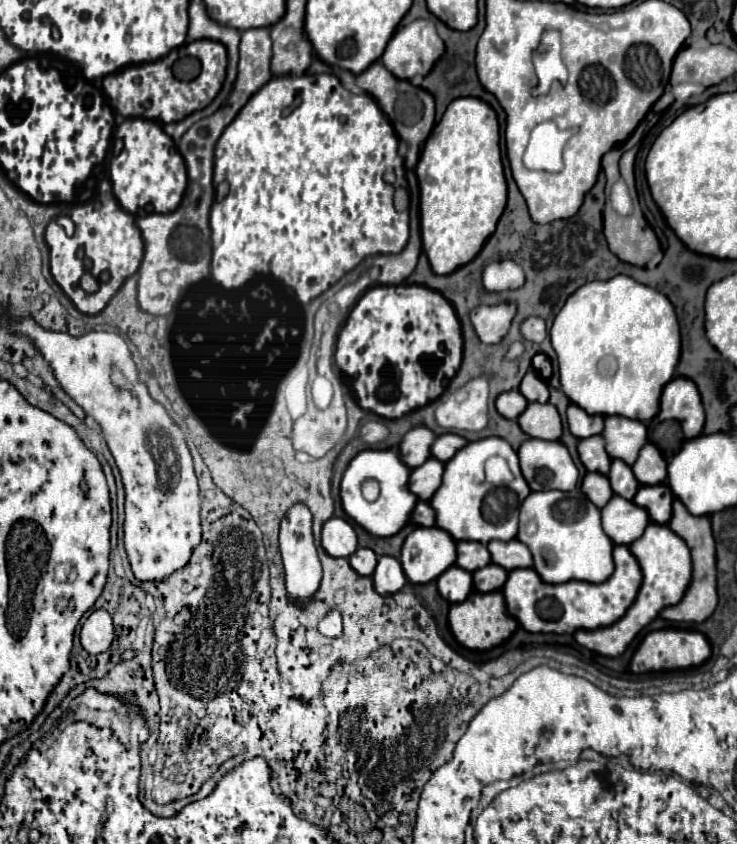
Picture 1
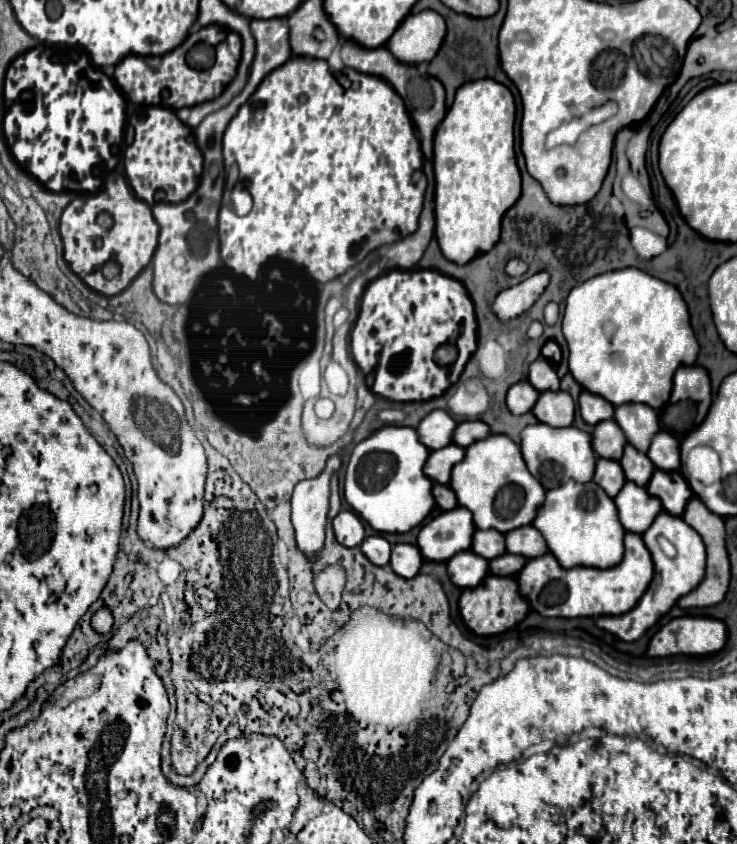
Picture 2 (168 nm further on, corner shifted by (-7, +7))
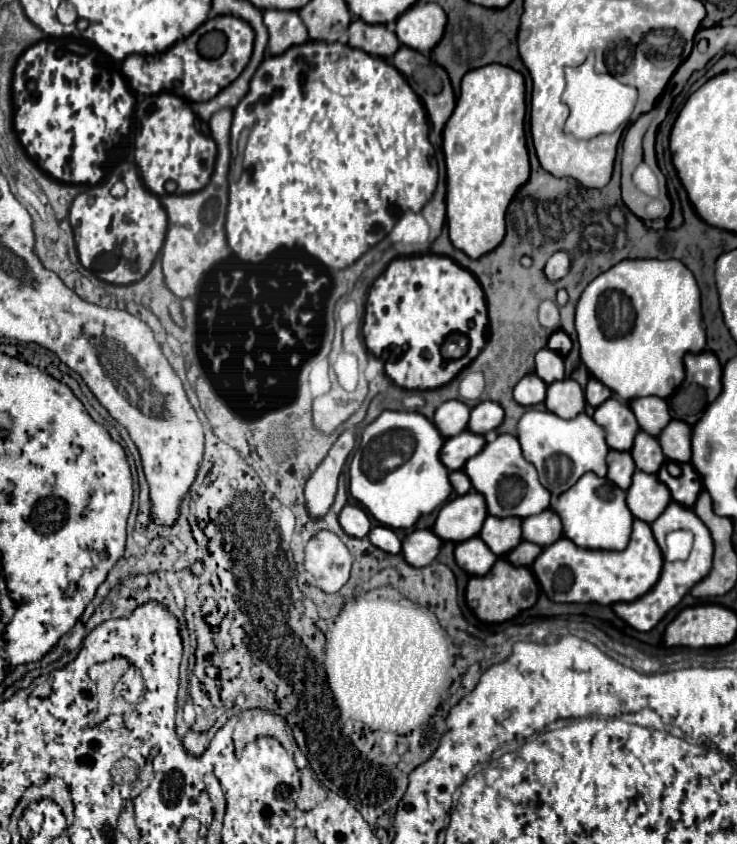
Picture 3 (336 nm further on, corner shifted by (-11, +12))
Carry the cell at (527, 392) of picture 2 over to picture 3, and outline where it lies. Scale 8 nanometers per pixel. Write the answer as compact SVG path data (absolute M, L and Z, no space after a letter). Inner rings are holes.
M535 373L531 375L525 375L517 385L515 385L515 391L513 391L513 397L519 405L537 405L545 399L545 391L547 391L547 383L541 383L541 379L537 379Z

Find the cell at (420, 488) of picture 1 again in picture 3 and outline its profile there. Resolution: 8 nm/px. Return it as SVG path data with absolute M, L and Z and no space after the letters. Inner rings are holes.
M463 431L461 435L449 437L443 443L441 461L443 461L443 465L447 469L459 471L459 469L463 469L467 459L471 459L473 455L477 455L481 451L483 445L485 445L485 437L483 435L473 435L471 431Z

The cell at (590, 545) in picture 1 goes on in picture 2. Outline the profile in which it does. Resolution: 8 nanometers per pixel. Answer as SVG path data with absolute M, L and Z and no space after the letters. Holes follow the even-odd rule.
M569 480L561 488L549 490L545 504L533 520L533 526L543 534L549 552L557 556L563 568L573 568L577 564L611 568L613 564L621 562L625 528L619 522L613 498L609 498L601 486L595 486L595 482L579 484Z

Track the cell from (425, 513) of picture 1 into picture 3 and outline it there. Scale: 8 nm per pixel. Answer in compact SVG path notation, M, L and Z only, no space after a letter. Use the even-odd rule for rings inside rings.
M453 471L453 473L449 475L449 481L451 481L453 491L455 491L457 495L465 495L465 493L469 493L469 489L471 489L469 477L467 477L463 471Z

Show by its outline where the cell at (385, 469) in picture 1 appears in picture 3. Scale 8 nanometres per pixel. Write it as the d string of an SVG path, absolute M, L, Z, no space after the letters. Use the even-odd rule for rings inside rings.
M385 411L379 415L363 433L361 445L355 451L349 465L349 491L351 495L385 527L411 529L419 517L429 515L433 509L443 505L453 487L449 483L449 469L439 459L443 437L437 427L423 415L411 411Z

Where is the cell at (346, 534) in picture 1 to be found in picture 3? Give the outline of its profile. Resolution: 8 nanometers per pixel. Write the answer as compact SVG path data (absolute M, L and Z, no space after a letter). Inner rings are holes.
M345 505L339 513L339 523L343 531L351 537L365 537L371 529L367 513L359 505Z

